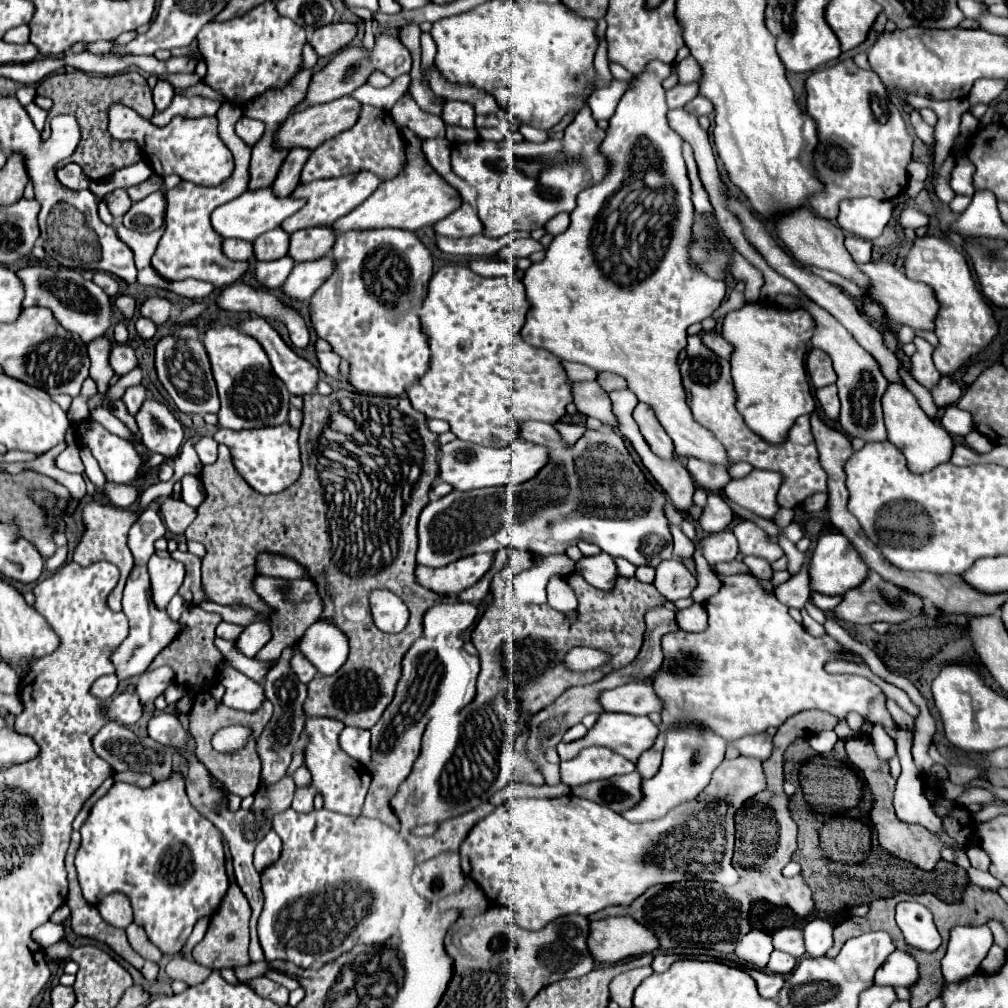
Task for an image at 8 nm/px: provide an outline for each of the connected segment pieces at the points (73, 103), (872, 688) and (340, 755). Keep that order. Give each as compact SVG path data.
M70 71L70 73L54 73L46 77L38 85L38 95L50 97L54 101L52 109L48 111L48 119L54 115L70 113L82 123L82 141L74 155L70 155L66 161L78 163L82 171L88 175L92 181L102 181L110 177L116 169L128 167L138 163L140 157L140 147L136 141L116 141L108 133L108 105L112 101L120 101L128 107L132 107L140 117L150 119L154 115L154 103L152 103L152 91L146 83L146 79L138 73L120 73L120 75L110 75L110 77L98 77L98 75L88 75L84 71Z
M720 575L718 579L722 581L722 589L706 601L708 629L704 633L668 633L662 641L663 663L682 665L691 675L662 675L656 679L654 689L666 703L662 711L662 731L676 723L700 721L720 737L736 741L744 735L778 729L788 717L804 709L822 709L836 717L846 717L850 711L856 711L872 723L882 723L896 741L902 763L894 793L896 815L906 823L918 823L938 833L944 843L954 843L942 831L940 817L932 811L930 801L922 793L922 775L910 755L912 733L894 727L880 687L860 675L826 673L824 665L840 659L840 653L848 649L828 635L818 639L808 635L806 629L790 617L788 607L782 605L774 593L768 593L754 575Z
M316 717L316 719L306 721L306 735L310 741L306 745L304 755L306 755L306 767L312 773L310 791L312 793L318 791L322 795L324 809L358 817L362 815L362 803L364 803L372 777L364 769L364 765L360 765L358 761L354 761L340 749L338 735L342 729L344 729L344 723L338 719L330 719L330 717Z

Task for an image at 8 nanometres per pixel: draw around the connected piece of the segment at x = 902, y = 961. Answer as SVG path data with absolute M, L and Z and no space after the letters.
M896 949L888 955L884 965L880 965L874 981L876 985L910 989L918 981L918 963L910 953Z

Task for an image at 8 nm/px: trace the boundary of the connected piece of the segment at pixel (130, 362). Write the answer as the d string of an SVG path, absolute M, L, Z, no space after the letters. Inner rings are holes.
M116 343L116 345L110 349L108 361L110 361L110 367L112 367L112 371L114 371L116 375L126 375L128 371L132 371L132 369L138 365L134 349L128 347L128 345L120 345L120 343Z

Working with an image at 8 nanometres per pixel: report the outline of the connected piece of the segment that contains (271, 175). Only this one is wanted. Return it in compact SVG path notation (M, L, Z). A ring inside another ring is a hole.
M276 127L266 131L262 139L252 147L252 161L250 161L250 189L270 187L288 155L288 149L276 149L272 145Z

